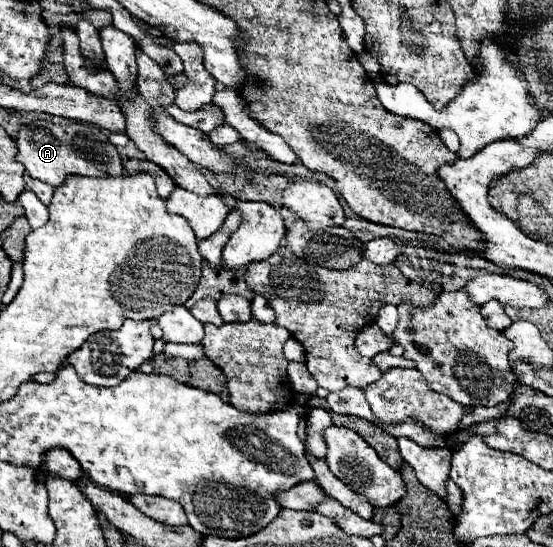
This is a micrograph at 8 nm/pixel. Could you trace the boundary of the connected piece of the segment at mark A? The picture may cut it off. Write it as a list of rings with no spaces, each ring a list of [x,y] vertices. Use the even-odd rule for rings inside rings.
[[[31,120],[29,124],[21,126],[17,140],[17,160],[23,162],[33,178],[51,186],[59,186],[69,174],[99,178],[123,174],[123,164],[115,146],[109,142],[109,132],[93,124],[75,122],[73,126],[59,126],[47,120]]]

